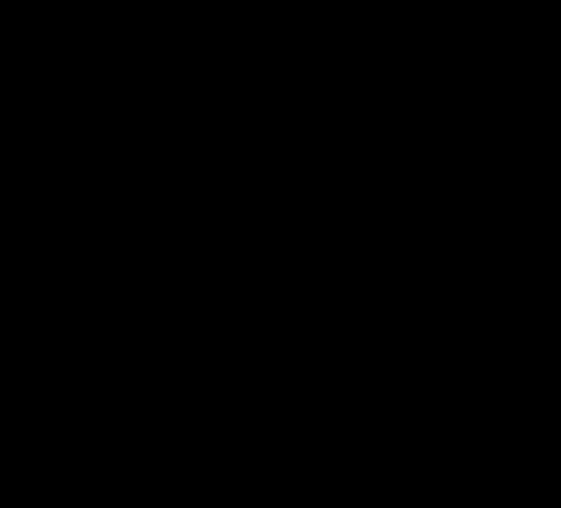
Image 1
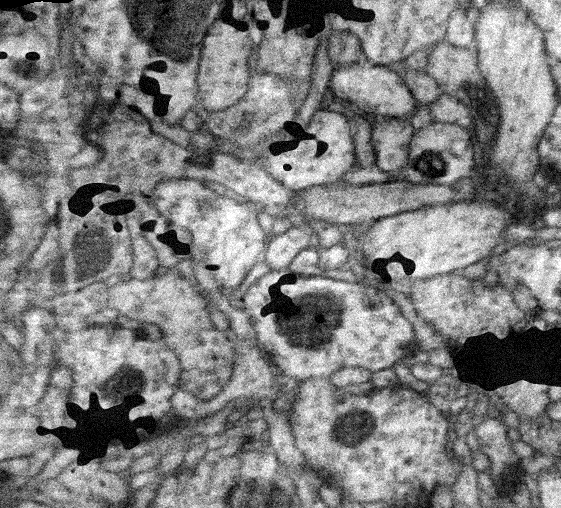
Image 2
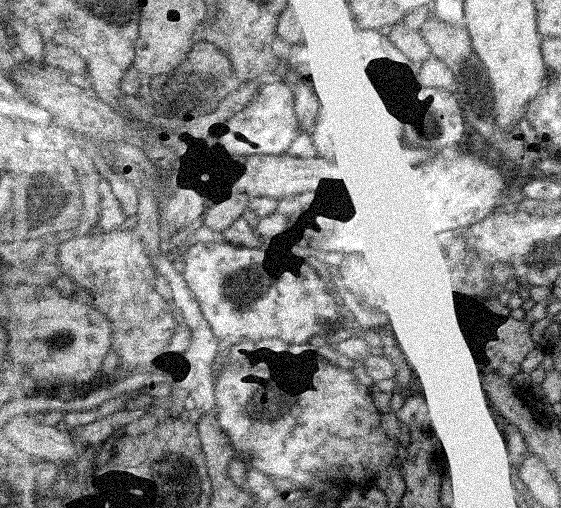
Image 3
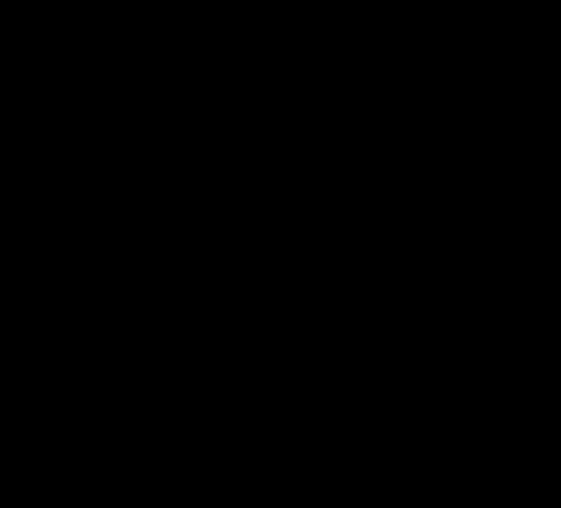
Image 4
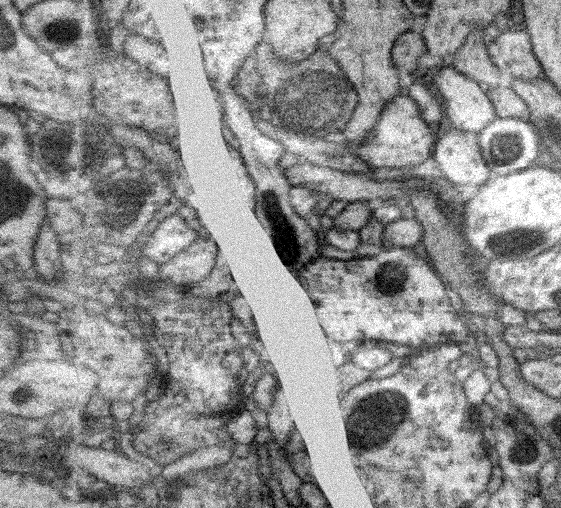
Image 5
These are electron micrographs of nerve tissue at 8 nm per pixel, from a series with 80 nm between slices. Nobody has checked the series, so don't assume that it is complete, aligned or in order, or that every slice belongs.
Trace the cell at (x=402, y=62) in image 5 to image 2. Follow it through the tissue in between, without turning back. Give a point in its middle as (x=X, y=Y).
(x=345, y=48)

